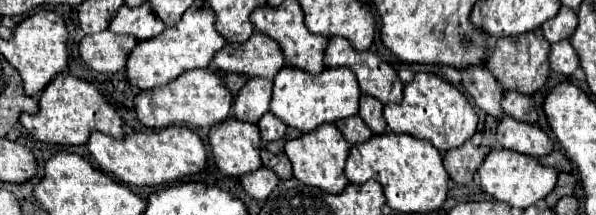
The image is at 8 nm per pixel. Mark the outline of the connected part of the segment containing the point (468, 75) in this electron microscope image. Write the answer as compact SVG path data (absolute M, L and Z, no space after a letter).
M466 66L466 68L460 68L458 72L462 74L462 86L466 88L474 104L484 112L496 118L502 118L504 116L500 108L502 88L494 80L494 76L484 66Z

